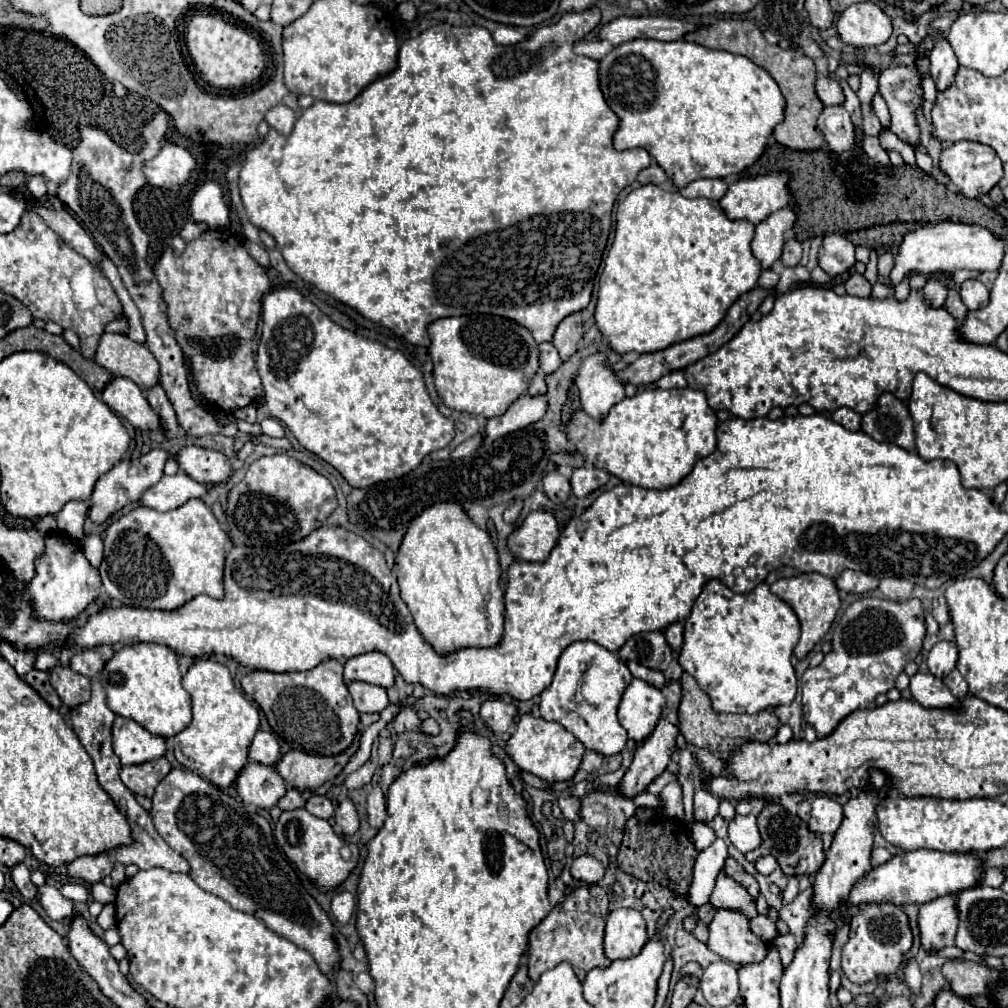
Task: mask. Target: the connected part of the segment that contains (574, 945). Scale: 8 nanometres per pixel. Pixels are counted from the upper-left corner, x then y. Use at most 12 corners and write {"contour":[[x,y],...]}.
{"contour":[[576,888],[532,930],[528,974],[568,962],[578,980],[604,956],[608,894]]}

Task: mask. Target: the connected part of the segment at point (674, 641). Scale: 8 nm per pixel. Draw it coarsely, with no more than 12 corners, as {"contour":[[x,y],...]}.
{"contour":[[674,622],[664,630],[672,650],[682,646],[682,622]]}

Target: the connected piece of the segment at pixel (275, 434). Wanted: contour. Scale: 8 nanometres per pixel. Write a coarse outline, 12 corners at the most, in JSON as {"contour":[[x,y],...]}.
{"contour":[[264,418],[260,422],[264,434],[282,438],[284,428],[276,418]]}

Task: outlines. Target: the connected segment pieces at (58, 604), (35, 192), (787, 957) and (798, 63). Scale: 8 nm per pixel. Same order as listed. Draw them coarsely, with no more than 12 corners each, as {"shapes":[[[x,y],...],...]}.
{"shapes":[[[64,534],[28,584],[36,616],[74,620],[100,596],[100,574]],[[32,176],[26,182],[34,198],[46,194],[44,178]],[[792,934],[776,936],[782,966],[786,968],[796,952]],[[722,18],[686,36],[744,54],[786,98],[774,138],[820,150],[816,68],[798,50],[770,46],[748,20]]]}

